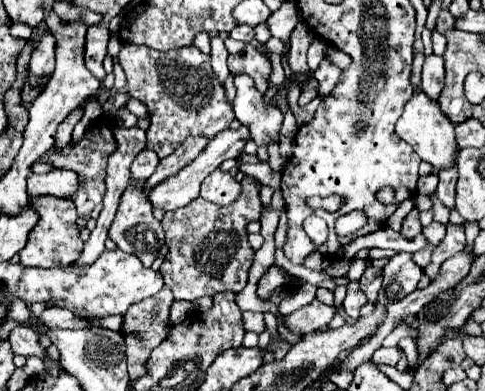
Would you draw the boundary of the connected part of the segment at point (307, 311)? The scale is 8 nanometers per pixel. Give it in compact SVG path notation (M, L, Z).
M314 299L312 303L296 309L290 315L286 315L284 325L294 335L306 335L306 333L318 331L320 327L330 323L334 313L336 313L334 305L324 305L318 299Z

